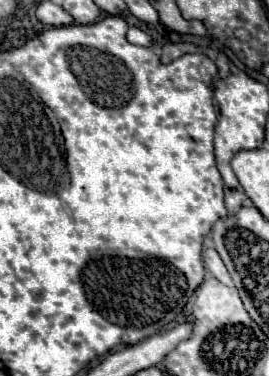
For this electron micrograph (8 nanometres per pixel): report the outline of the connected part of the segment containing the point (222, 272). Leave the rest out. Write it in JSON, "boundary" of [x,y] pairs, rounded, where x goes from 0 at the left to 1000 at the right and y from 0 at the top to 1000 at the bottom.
{"boundary":[[[770,660],[770,665],[762,665],[755,697],[762,697],[770,718],[777,718],[814,750],[829,750],[836,761],[866,761],[866,745],[859,745],[859,734],[851,734],[851,723],[844,723],[829,691],[814,686],[814,676],[807,676],[792,660]]]}

